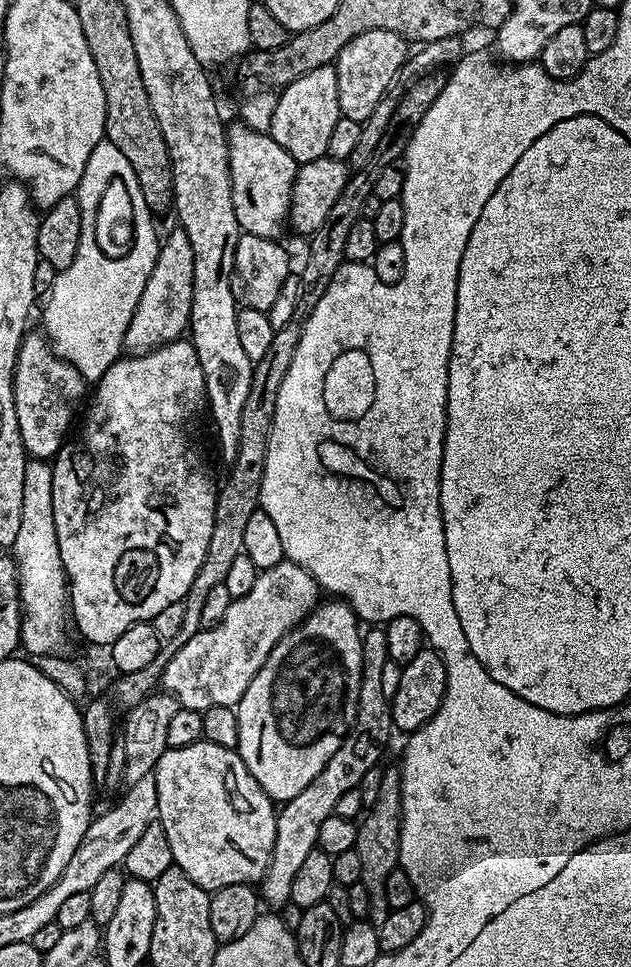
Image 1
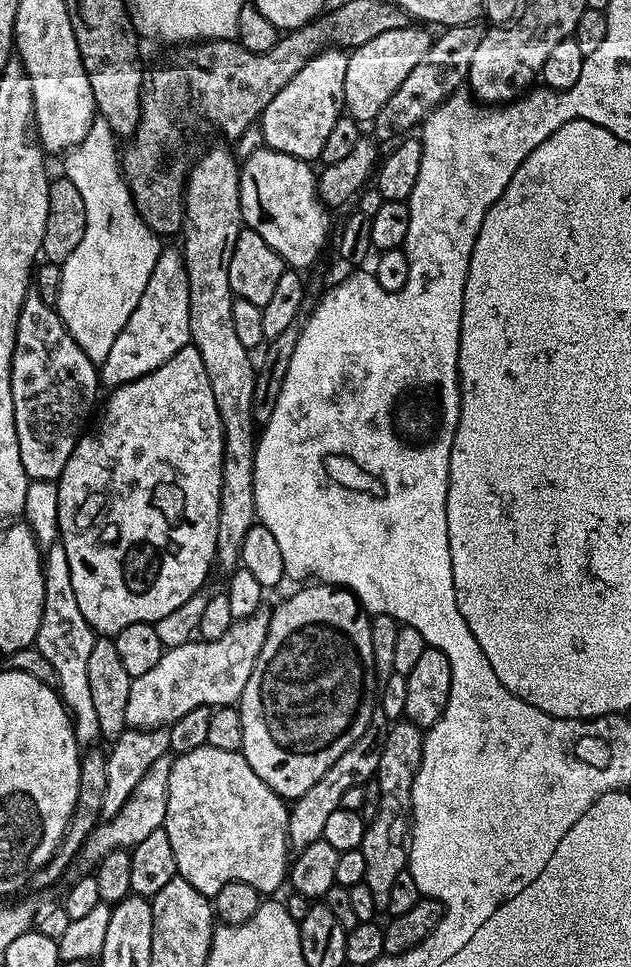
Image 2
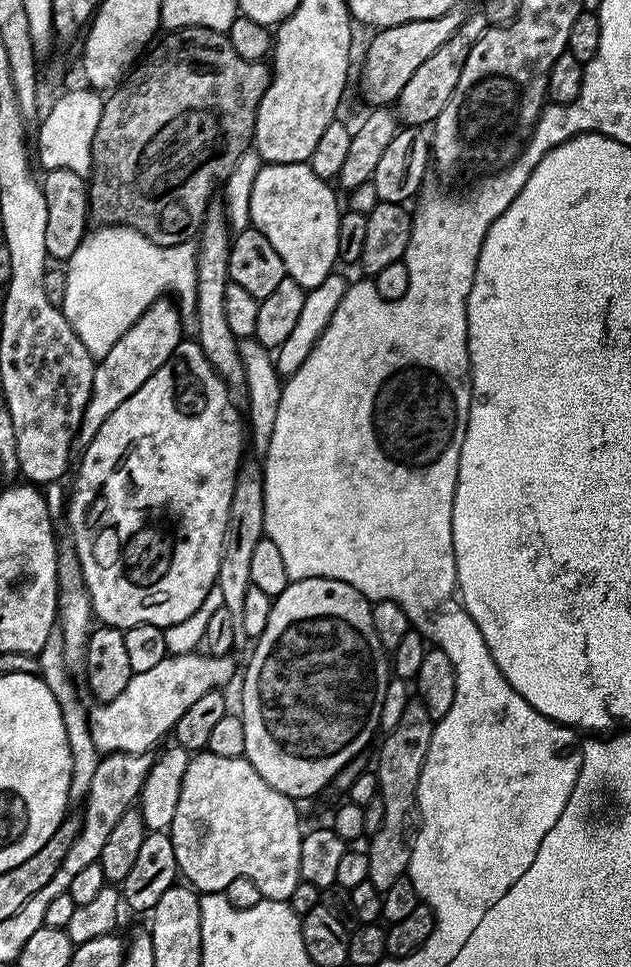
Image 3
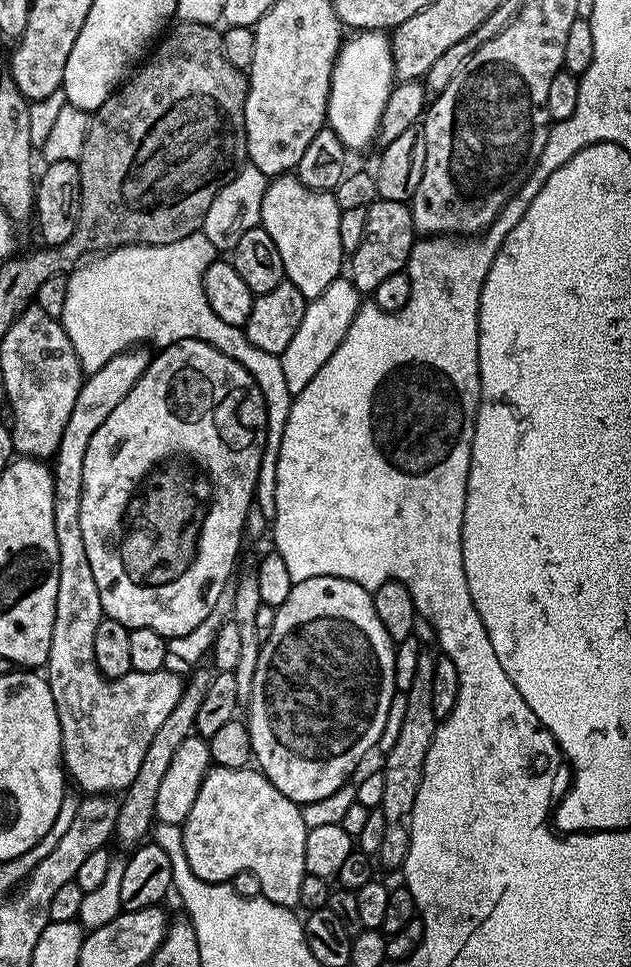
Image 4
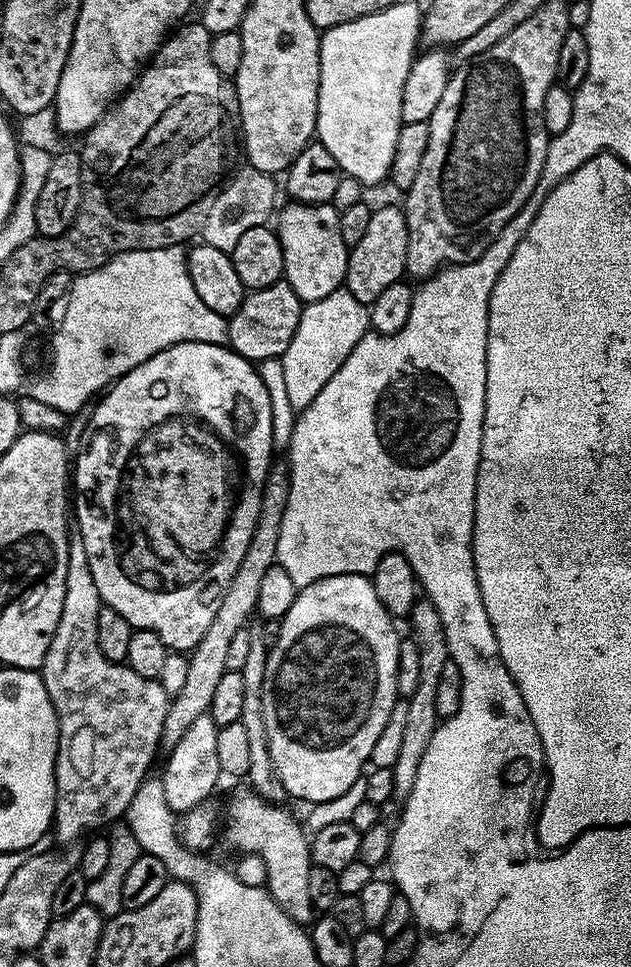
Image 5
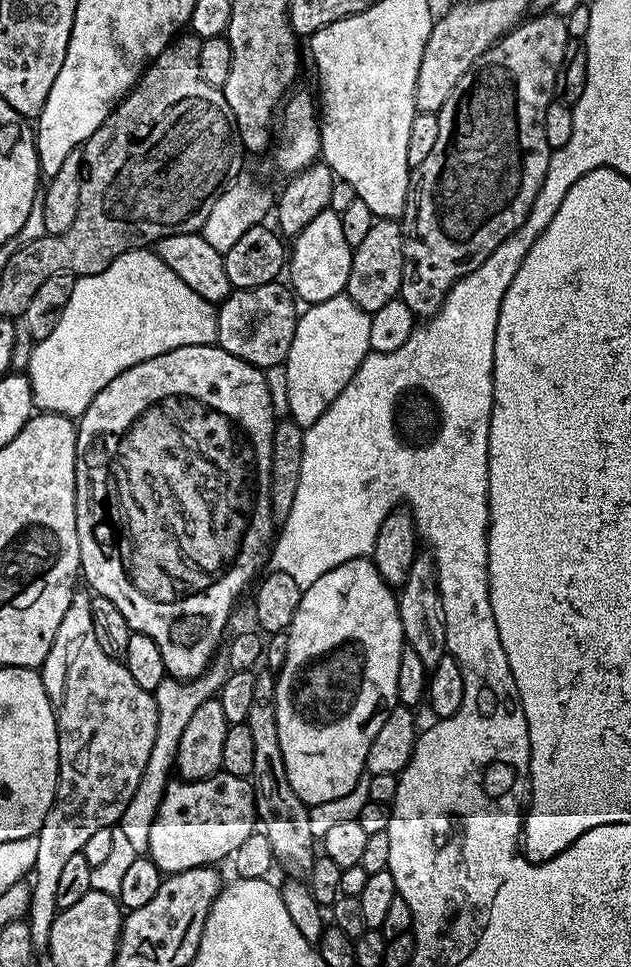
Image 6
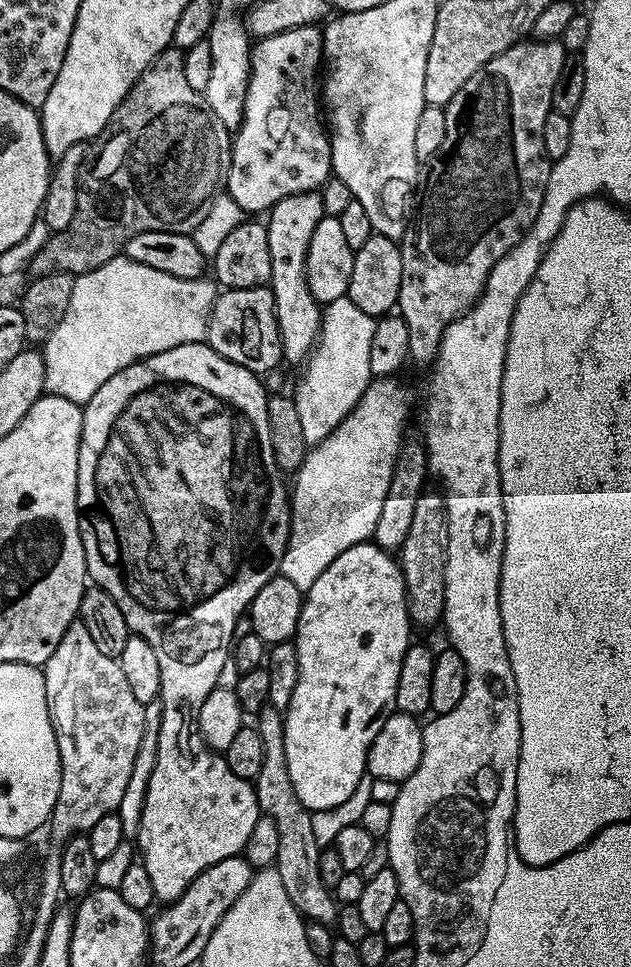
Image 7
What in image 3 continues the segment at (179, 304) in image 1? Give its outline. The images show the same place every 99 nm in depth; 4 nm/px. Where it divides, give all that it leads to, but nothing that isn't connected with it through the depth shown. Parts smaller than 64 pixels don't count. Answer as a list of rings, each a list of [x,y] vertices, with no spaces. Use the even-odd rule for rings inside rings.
[[[168,299],[154,301],[142,314],[142,318],[138,318],[134,326],[130,326],[130,330],[126,330],[126,334],[114,342],[110,354],[99,357],[94,370],[93,390],[90,391],[89,402],[86,403],[75,439],[77,449],[83,450],[92,441],[94,434],[102,430],[102,422],[106,422],[106,418],[110,418],[110,414],[114,414],[114,410],[118,410],[118,406],[122,406],[122,402],[126,402],[126,398],[130,398],[130,394],[134,394],[134,390],[138,390],[138,386],[142,386],[142,382],[154,374],[154,370],[161,368],[172,357],[180,341],[185,339],[185,321],[177,301]]]

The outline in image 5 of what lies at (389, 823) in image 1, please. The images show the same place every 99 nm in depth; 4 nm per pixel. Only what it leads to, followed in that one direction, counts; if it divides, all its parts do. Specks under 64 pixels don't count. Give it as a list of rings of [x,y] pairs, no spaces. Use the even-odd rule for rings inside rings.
[[[426,598],[417,599],[412,607],[410,623],[410,639],[418,646],[418,690],[414,690],[414,694],[407,697],[408,709],[402,747],[398,753],[398,762],[394,762],[391,768],[394,774],[392,794],[400,802],[407,800],[410,790],[414,790],[414,778],[418,778],[418,765],[422,762],[422,754],[426,754],[426,746],[430,746],[430,738],[434,738],[434,730],[438,726],[438,717],[434,710],[438,674],[442,674],[450,659],[446,646],[446,630],[442,630],[442,618],[438,618],[438,610],[434,610],[434,606]]]

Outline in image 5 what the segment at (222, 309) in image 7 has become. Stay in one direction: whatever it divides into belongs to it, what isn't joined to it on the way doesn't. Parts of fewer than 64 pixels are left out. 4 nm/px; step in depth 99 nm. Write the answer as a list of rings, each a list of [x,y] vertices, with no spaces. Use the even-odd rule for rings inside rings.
[[[283,278],[276,284],[249,291],[242,306],[238,306],[236,313],[228,320],[227,347],[253,362],[283,357],[286,346],[290,346],[290,338],[294,338],[294,330],[298,330],[301,307],[298,294],[294,294]]]

